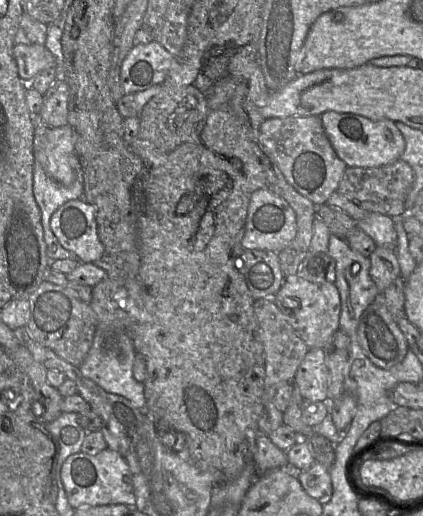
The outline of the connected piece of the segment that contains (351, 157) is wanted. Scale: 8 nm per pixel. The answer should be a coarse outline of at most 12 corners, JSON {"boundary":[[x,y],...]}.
{"boundary":[[334,111],[320,119],[347,167],[401,159],[391,120]]}

